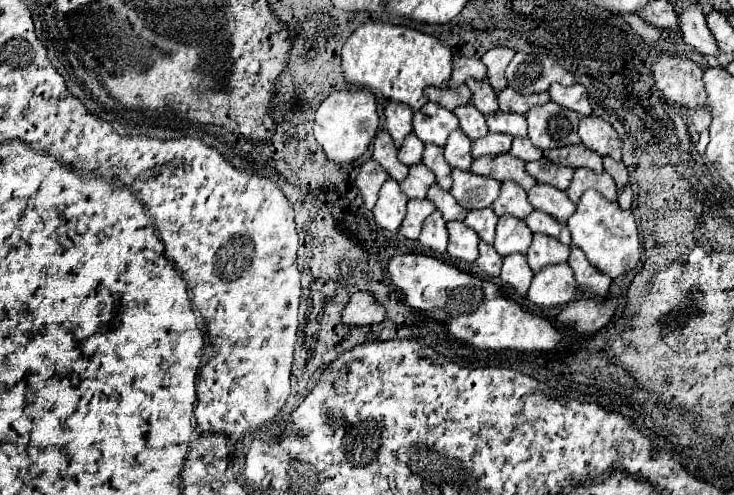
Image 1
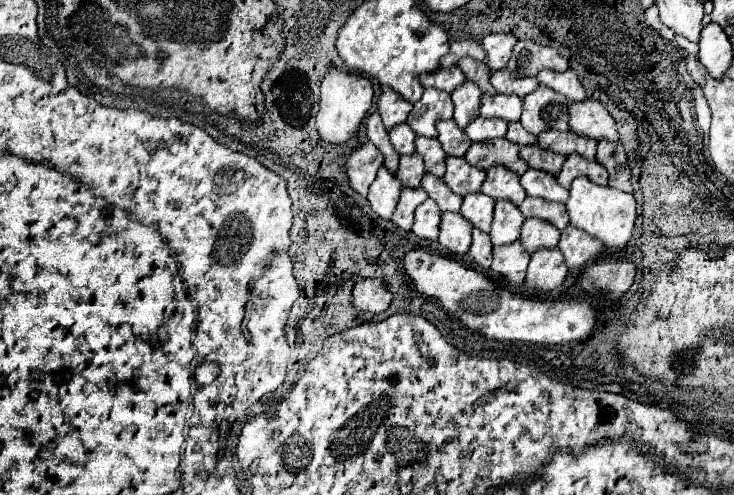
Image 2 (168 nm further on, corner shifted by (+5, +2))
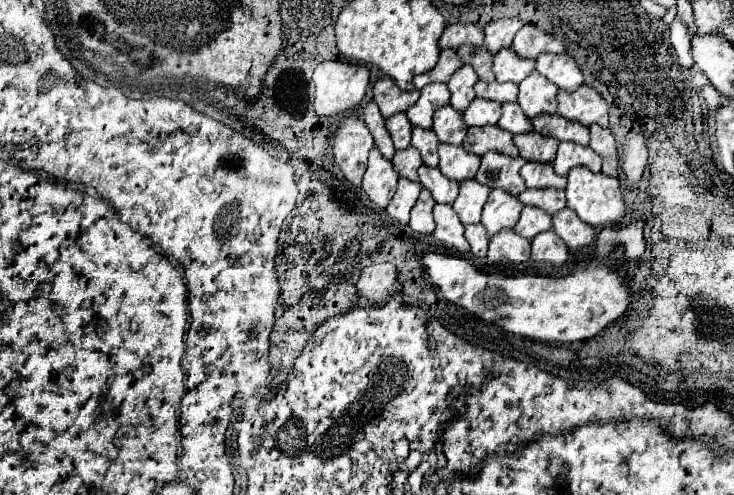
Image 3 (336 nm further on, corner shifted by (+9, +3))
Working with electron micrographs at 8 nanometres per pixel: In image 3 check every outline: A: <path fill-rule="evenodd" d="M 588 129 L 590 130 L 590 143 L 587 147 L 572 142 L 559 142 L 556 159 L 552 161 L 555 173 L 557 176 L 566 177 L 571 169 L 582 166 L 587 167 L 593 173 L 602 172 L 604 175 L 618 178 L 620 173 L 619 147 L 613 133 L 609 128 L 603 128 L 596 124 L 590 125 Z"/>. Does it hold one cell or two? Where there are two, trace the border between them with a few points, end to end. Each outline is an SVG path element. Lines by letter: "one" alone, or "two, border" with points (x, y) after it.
A: two, border (588, 146), (600, 157), (602, 171)

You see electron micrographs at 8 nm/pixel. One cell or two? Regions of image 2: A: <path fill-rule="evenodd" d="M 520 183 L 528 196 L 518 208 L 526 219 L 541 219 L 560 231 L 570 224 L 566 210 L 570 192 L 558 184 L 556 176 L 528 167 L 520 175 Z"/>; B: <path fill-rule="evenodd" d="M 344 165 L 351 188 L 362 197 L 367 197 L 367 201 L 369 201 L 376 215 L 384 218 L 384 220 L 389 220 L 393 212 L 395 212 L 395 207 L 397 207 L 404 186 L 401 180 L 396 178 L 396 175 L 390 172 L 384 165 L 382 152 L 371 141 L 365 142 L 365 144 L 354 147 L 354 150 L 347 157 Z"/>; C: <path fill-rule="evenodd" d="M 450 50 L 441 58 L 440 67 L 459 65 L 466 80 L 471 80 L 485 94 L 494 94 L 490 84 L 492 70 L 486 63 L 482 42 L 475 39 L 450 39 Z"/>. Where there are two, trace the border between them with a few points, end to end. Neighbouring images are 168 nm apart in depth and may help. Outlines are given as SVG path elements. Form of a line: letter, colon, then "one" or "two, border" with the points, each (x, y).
A: two, border (528, 195), (547, 199), (565, 203)
B: two, border (384, 165), (376, 172), (373, 181), (368, 187), (366, 196)
C: two, border (485, 61), (478, 62), (469, 56), (465, 56), (458, 64)

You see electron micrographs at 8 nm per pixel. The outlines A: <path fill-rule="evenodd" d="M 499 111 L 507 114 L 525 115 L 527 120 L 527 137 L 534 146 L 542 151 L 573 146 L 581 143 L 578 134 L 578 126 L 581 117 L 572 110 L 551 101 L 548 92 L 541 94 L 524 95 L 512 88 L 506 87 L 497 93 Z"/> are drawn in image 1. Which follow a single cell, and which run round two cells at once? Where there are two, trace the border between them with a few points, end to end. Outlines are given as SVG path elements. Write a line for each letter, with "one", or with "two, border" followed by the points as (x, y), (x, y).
A: two, border (550, 101), (548, 100), (542, 105), (535, 105), (526, 115)

